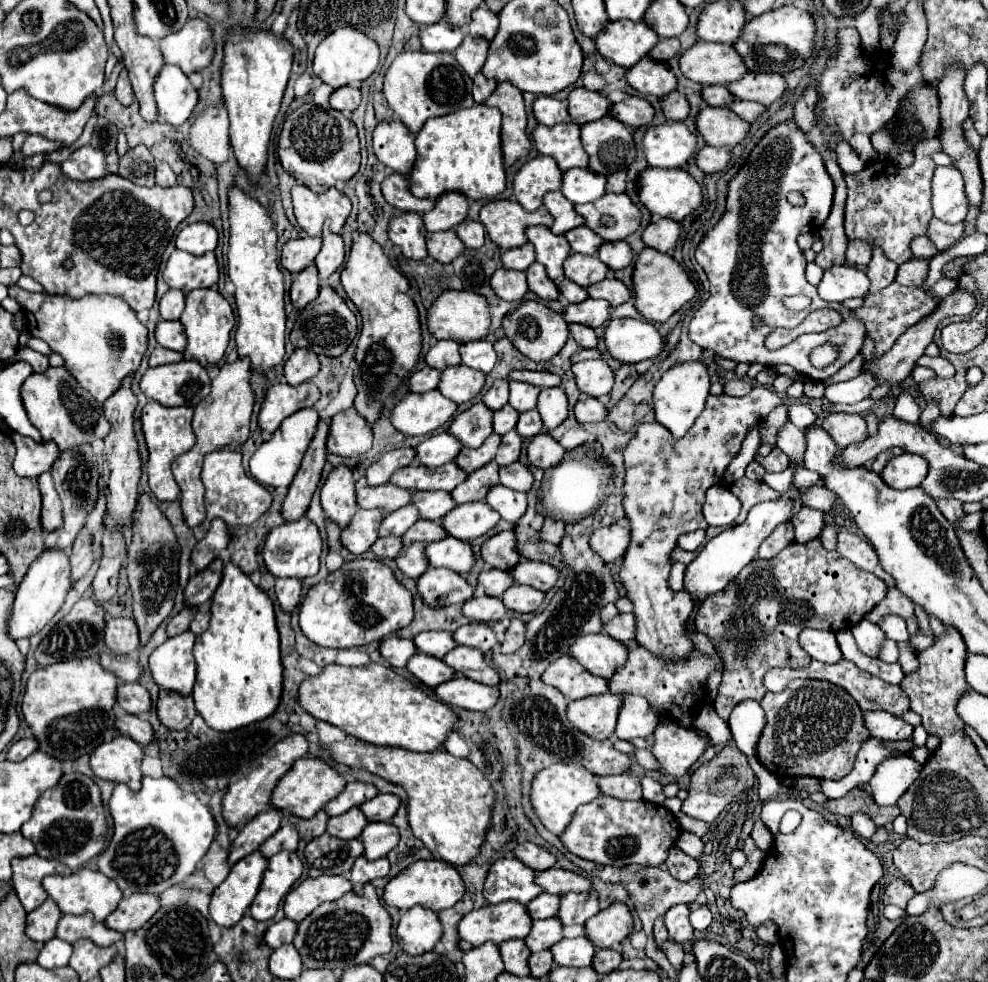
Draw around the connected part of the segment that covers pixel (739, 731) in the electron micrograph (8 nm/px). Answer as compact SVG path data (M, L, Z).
M756 700L740 702L732 710L728 724L730 724L730 730L734 734L734 740L736 740L736 746L740 748L740 752L754 756L758 738L762 734L764 724L766 724L762 706Z

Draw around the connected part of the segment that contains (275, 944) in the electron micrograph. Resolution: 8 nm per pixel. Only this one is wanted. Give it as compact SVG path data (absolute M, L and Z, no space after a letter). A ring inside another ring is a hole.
M282 918L280 922L274 922L268 932L264 934L264 942L270 946L270 948L280 948L282 944L288 944L292 942L296 936L296 924L288 918Z

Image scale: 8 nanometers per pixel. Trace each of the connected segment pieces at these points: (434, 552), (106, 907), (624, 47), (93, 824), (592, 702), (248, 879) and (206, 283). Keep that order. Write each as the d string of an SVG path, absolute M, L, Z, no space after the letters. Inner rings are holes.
M446 536L440 542L426 544L424 552L432 568L448 568L458 572L460 576L468 574L474 564L472 548L462 540L454 540L452 536Z
M82 868L70 876L46 876L42 880L42 886L48 892L48 896L56 902L56 906L62 910L62 914L92 912L96 922L102 922L110 912L114 912L122 898L122 892L114 880L110 880L108 876L104 876L98 870L90 870L90 868Z
M616 20L608 22L594 40L596 50L606 60L612 60L624 68L632 68L650 52L650 48L658 42L658 36L644 22Z
M64 774L54 788L46 790L36 800L32 818L22 826L20 832L24 838L34 842L38 856L56 858L70 868L84 866L90 858L98 856L104 850L108 832L98 786L84 774Z
M608 692L568 702L566 716L586 736L592 736L594 740L606 740L614 732L620 706L622 696Z
M252 852L232 866L228 878L214 890L210 902L210 918L218 926L232 928L232 924L238 924L246 914L258 892L266 866L268 860L260 852Z
M174 250L164 268L164 280L170 288L190 292L196 288L212 288L218 282L218 262L212 252L192 256Z

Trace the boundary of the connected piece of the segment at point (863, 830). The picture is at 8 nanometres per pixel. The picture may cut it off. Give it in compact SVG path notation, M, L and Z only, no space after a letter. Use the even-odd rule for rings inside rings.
M854 814L852 816L852 830L862 836L862 838L872 838L872 834L876 832L876 824L870 816L864 814Z

